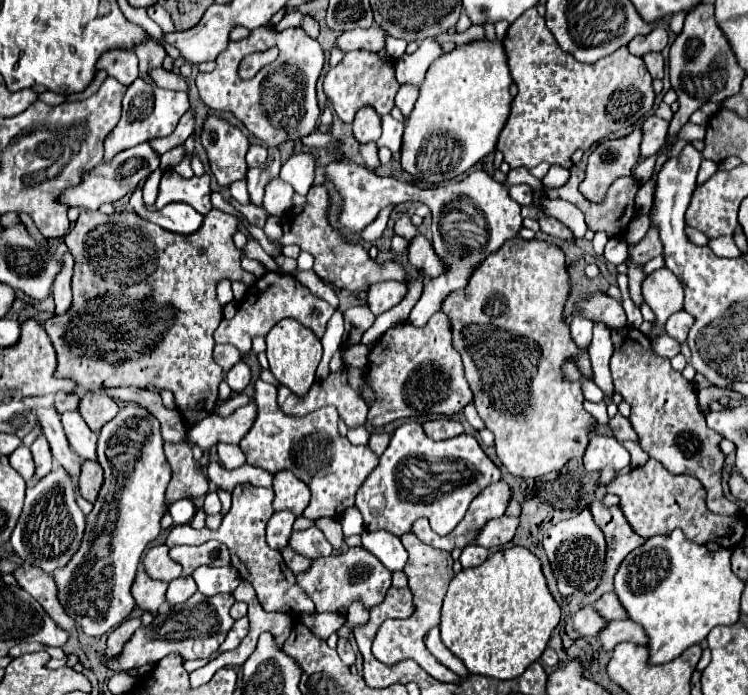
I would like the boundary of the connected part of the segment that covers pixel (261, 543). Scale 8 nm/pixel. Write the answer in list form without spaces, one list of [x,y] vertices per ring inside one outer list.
[[[243,485],[241,489],[233,489],[233,503],[223,523],[217,531],[211,529],[193,529],[191,525],[175,525],[167,535],[167,547],[175,545],[201,545],[209,539],[225,543],[231,553],[231,565],[237,567],[241,579],[249,581],[257,593],[257,599],[265,611],[283,611],[297,619],[301,613],[313,613],[313,601],[297,587],[293,573],[281,561],[281,553],[269,549],[265,543],[265,523],[273,515],[273,489],[261,489],[255,485]]]

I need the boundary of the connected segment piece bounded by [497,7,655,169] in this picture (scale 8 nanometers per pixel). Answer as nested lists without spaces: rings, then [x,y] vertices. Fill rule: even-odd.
[[[535,7],[525,11],[507,29],[503,47],[511,77],[519,89],[497,143],[497,149],[511,167],[533,169],[547,161],[549,165],[569,169],[573,165],[571,155],[575,149],[589,149],[611,131],[633,125],[653,107],[653,79],[641,57],[631,55],[627,47],[621,47],[617,53],[599,59],[597,63],[579,63],[557,45]]]

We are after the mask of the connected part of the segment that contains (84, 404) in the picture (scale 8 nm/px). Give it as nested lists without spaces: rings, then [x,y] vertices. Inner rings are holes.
[[[85,393],[79,403],[79,413],[93,431],[101,431],[117,415],[117,403],[105,393]]]

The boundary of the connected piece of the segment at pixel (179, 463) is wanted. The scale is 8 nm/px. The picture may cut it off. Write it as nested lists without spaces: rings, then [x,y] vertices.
[[[165,443],[165,455],[173,469],[173,479],[167,487],[167,507],[185,497],[199,497],[207,493],[207,479],[193,461],[191,447],[187,443]]]

